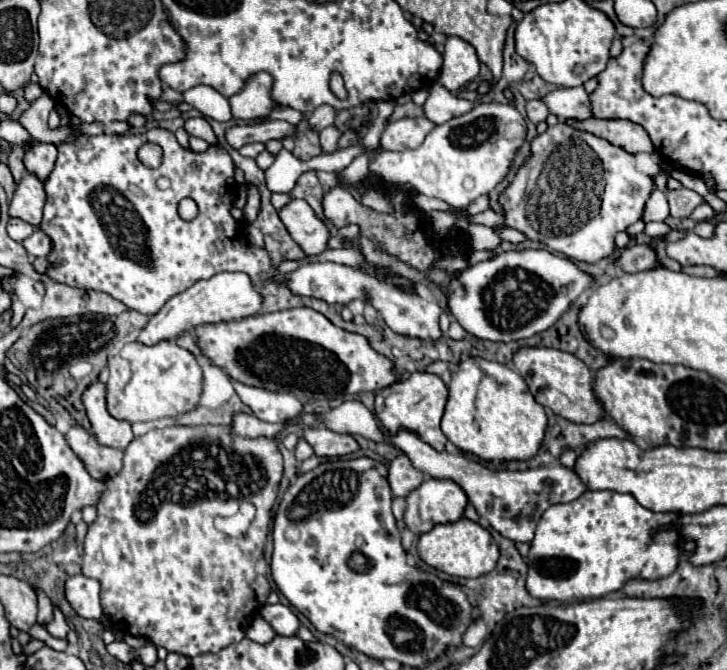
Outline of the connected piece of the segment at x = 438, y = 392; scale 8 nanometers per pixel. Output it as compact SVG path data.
M412 374L410 378L400 380L388 388L382 388L376 394L376 416L388 432L398 432L398 428L406 428L408 432L418 434L426 444L442 452L448 442L440 430L440 420L444 416L446 400L448 400L448 388L438 376Z

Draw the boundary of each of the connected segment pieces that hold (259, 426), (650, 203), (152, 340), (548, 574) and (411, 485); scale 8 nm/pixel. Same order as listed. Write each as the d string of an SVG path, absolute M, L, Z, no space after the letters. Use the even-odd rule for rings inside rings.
M236 414L232 420L232 432L246 438L258 438L258 436L274 438L282 428L284 428L282 424L262 422L254 414Z
M654 188L650 194L650 200L646 200L646 208L642 214L642 222L652 222L652 220L664 220L668 216L668 200L664 192Z
M220 272L208 280L196 282L192 288L170 298L158 314L154 314L146 328L138 334L138 342L154 346L162 340L176 340L184 332L192 332L202 324L218 324L222 320L242 320L246 316L258 314L262 304L260 292L252 286L244 272Z
M586 490L570 504L550 506L536 526L536 536L528 554L526 588L534 598L566 602L570 598L600 598L616 592L628 578L658 580L676 570L682 550L676 546L676 532L670 530L676 514L656 514L636 502L632 494L618 494L610 490Z
M396 456L390 464L388 464L388 484L392 488L394 496L402 496L406 498L416 486L420 486L420 482L424 480L424 472L416 470L410 460L406 460L406 456Z

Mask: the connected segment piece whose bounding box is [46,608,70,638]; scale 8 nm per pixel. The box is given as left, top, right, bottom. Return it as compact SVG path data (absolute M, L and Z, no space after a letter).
M54 608L54 618L52 618L52 622L46 626L46 630L48 630L52 636L56 636L56 638L66 638L68 628L70 628L70 626L68 626L62 610L60 610L60 608Z

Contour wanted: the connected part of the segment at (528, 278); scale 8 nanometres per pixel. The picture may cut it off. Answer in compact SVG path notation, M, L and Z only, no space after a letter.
M546 250L504 252L492 260L478 262L474 266L468 266L464 272L460 272L450 284L448 306L452 316L462 324L462 328L468 334L490 342L514 342L514 340L530 338L550 328L562 316L562 312L568 310L570 302L576 296L580 296L584 290L588 290L592 284L594 284L592 276L580 272L574 266L574 262L568 258L554 256Z

